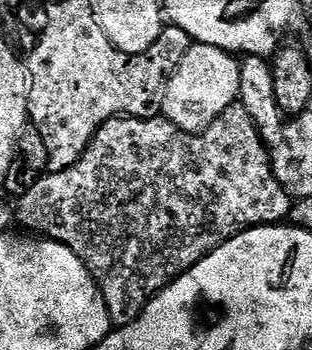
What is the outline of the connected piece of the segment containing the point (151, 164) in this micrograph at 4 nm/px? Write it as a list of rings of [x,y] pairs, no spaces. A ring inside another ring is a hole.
[[[237,102],[231,104],[204,132],[184,132],[178,126],[174,126],[174,122],[163,118],[139,120],[137,116],[116,116],[113,120],[107,120],[96,131],[94,138],[88,143],[87,150],[80,155],[78,162],[74,162],[74,166],[61,172],[49,171],[41,176],[38,182],[34,182],[34,186],[30,186],[30,190],[24,196],[19,197],[20,209],[17,210],[16,216],[24,227],[21,229],[46,240],[57,240],[59,244],[65,244],[67,248],[74,250],[74,254],[78,254],[78,258],[100,287],[100,293],[106,302],[113,325],[123,326],[138,319],[149,300],[157,292],[168,287],[183,272],[189,272],[201,258],[210,255],[218,245],[225,244],[227,240],[244,232],[247,228],[276,226],[287,221],[288,211],[293,203],[293,197],[288,195],[274,174],[272,158],[268,154],[268,148],[260,132],[256,129],[254,118],[246,114],[244,104]]]

